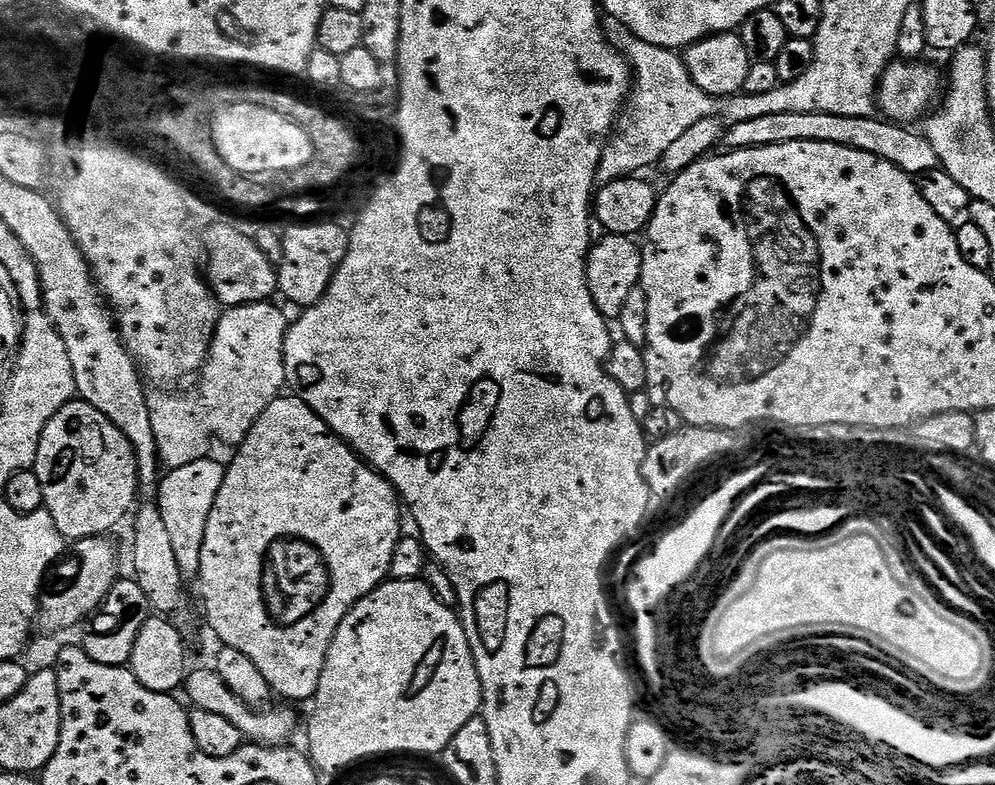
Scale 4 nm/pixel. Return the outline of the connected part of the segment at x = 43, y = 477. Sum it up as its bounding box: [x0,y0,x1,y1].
[34,398,140,542]

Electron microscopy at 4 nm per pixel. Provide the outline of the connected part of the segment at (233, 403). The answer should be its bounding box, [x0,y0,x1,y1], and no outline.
[148,301,290,469]

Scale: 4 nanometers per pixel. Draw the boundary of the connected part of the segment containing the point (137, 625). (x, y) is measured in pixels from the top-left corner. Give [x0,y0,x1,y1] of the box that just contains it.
[82,578,153,667]

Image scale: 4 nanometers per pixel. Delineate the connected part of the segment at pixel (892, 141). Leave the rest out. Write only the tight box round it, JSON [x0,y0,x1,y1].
[722,114,940,178]

